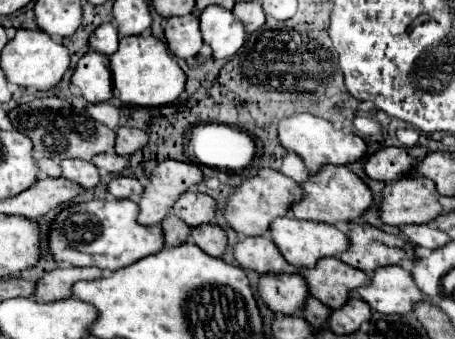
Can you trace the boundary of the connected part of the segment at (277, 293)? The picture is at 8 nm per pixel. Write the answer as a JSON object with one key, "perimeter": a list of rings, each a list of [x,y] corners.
{"perimeter":[[[265,274],[259,280],[263,302],[279,314],[299,314],[309,298],[307,282],[301,274]]]}

